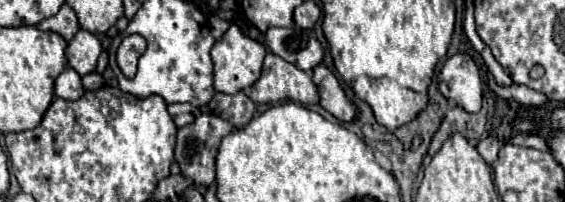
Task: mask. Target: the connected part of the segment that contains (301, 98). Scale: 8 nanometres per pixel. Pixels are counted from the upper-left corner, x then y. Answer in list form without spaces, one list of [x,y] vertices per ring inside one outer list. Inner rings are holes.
[[[268,52],[262,74],[250,88],[250,98],[258,104],[274,104],[284,100],[318,104],[318,90],[306,72]]]

